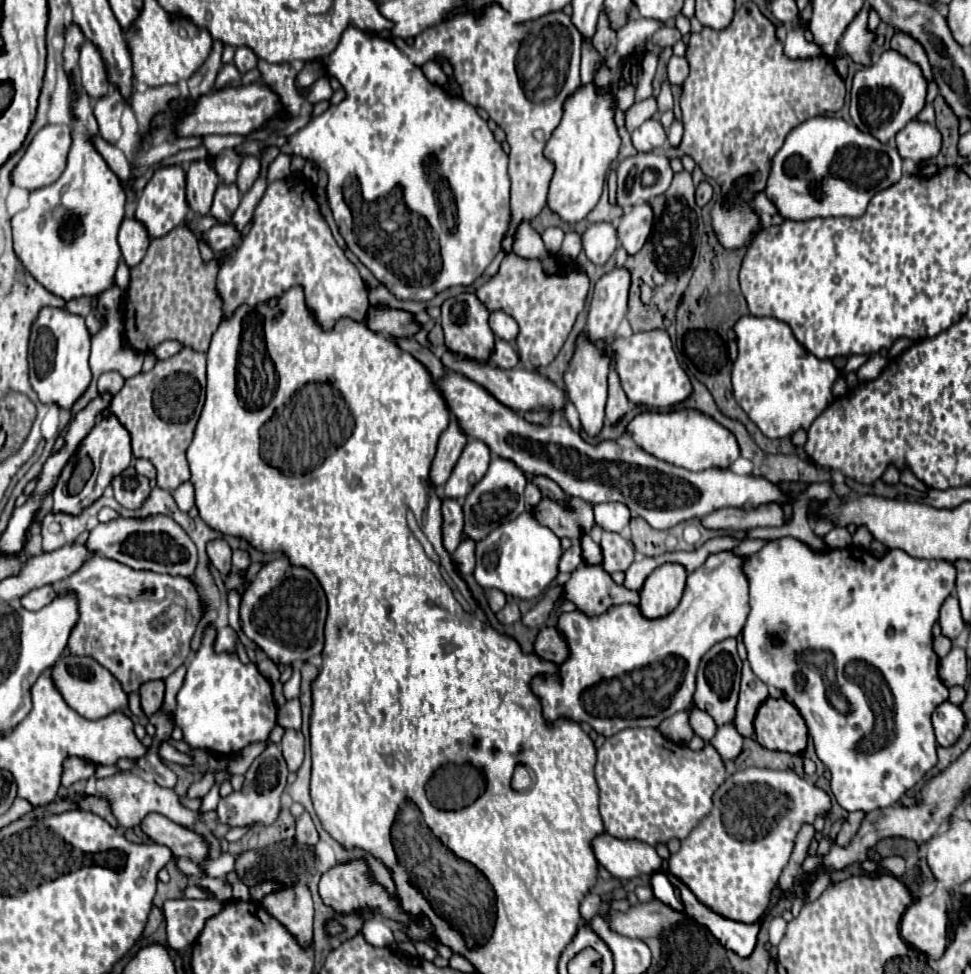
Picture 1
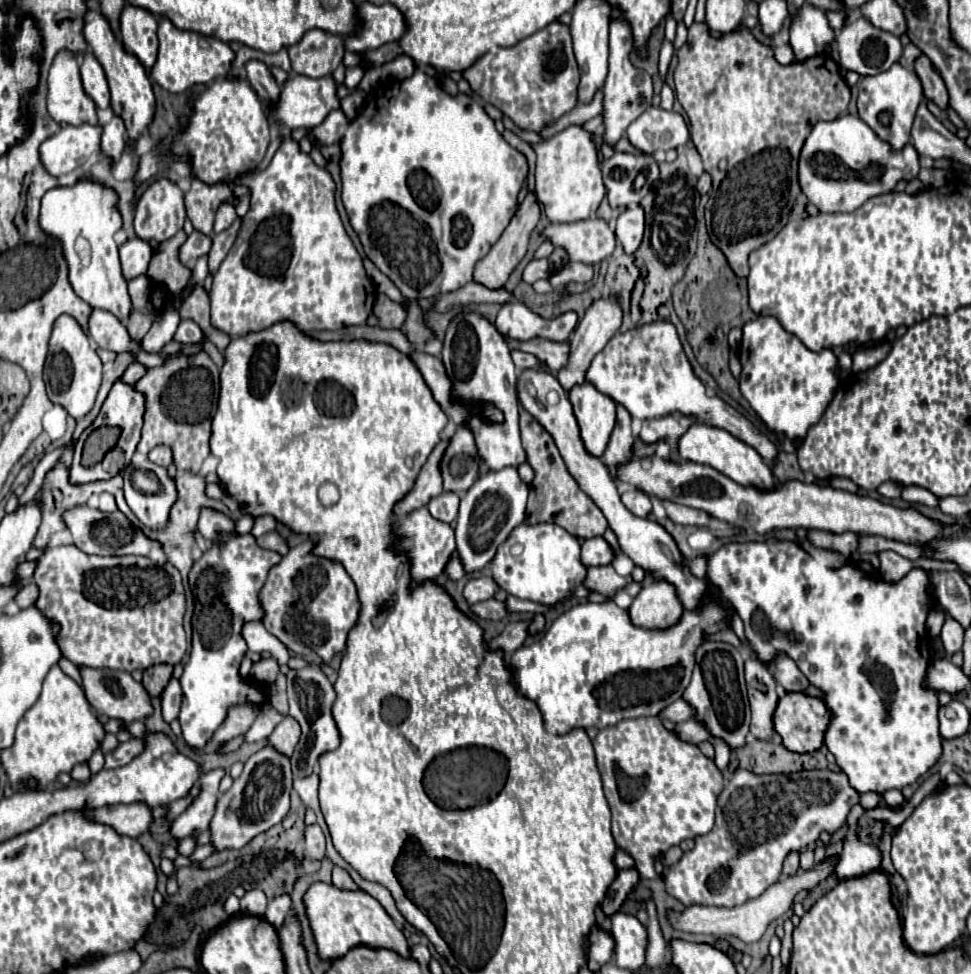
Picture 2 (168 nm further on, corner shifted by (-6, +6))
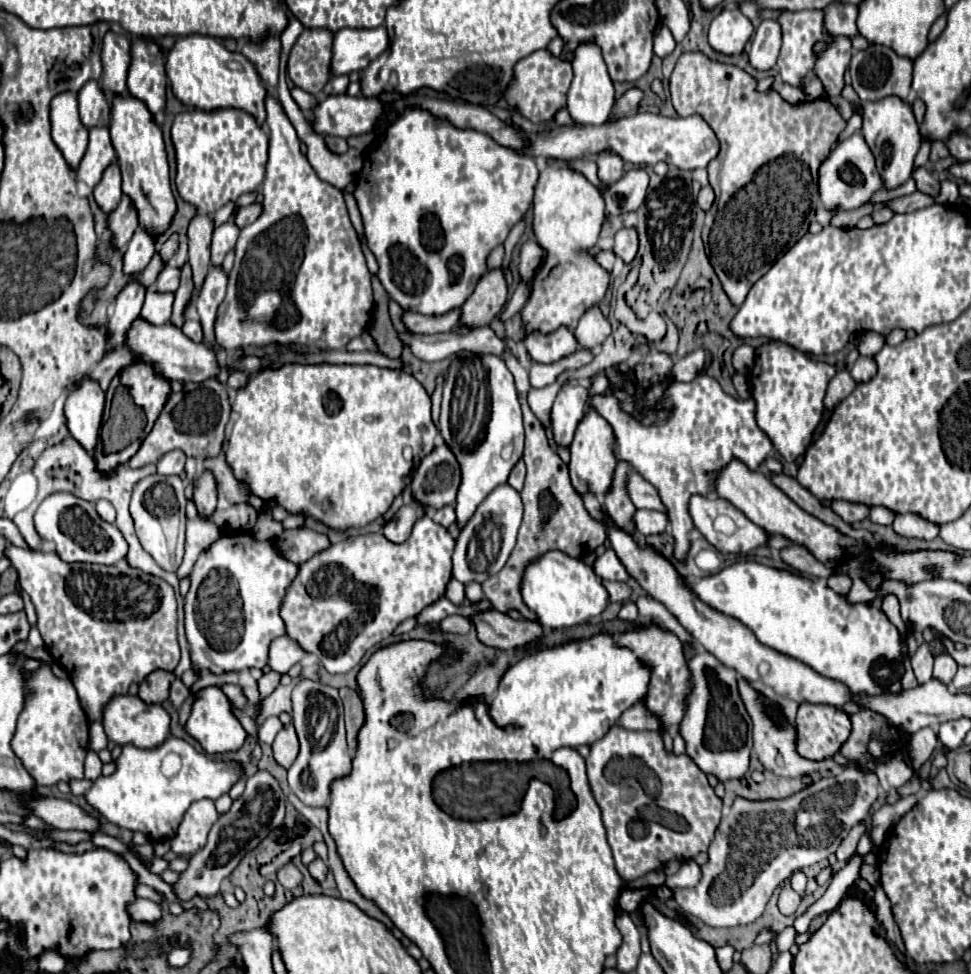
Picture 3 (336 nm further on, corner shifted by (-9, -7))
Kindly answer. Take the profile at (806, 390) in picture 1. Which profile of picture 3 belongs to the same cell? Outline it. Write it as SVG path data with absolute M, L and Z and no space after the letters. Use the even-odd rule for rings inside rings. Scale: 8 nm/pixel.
M769 342L755 350L755 366L749 372L749 386L757 402L759 428L771 436L775 450L787 462L795 462L809 448L813 430L823 416L823 396L833 376L835 366L815 362L787 344Z

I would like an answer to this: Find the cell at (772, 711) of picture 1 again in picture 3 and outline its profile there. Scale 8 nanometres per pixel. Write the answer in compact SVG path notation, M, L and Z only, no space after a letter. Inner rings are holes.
M803 702L797 712L797 750L809 760L831 758L851 734L849 714L829 704Z

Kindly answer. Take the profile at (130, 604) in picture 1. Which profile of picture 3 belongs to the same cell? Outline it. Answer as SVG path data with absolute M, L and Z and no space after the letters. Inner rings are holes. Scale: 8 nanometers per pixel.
M13 544L5 546L3 556L9 558L11 566L19 574L19 586L31 596L31 602L37 610L37 628L45 640L45 648L51 658L63 666L77 688L81 706L91 722L103 720L103 706L119 694L127 694L131 682L139 684L153 670L173 672L179 662L179 644L177 644L177 602L173 588L145 574L137 568L131 568L127 562L117 562L113 566L101 564L67 564L55 556L55 552L35 552L23 550Z

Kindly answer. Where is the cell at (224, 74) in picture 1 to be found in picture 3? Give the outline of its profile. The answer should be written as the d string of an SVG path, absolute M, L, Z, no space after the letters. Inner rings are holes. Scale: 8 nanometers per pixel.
M193 110L193 112L181 112L175 116L173 122L173 144L177 152L177 188L185 202L199 208L203 214L213 214L219 206L225 206L227 202L235 202L241 194L255 192L265 176L265 164L267 164L267 134L263 128L255 124L255 118L249 116L243 110Z

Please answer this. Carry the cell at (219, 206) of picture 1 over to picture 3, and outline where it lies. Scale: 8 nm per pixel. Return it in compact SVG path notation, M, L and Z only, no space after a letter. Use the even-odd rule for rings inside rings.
M225 222L213 232L211 240L211 266L219 266L225 258L225 254L235 246L235 240L239 236L239 228L235 222Z

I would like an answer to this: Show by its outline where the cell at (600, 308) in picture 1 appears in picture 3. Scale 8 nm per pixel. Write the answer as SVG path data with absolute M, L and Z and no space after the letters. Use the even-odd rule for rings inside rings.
M567 382L551 410L551 434L557 446L567 448L571 444L577 424L585 414L585 408L587 408L587 388L571 386Z

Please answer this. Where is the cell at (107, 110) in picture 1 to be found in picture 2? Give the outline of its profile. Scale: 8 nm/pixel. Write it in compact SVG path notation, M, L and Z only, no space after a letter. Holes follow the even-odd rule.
M114 115L110 123L102 125L102 151L116 163L124 151L124 145L126 145L124 121L118 115Z

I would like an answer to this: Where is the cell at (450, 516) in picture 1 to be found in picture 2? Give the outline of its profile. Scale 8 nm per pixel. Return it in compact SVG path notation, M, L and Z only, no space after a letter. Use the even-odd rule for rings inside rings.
M440 493L436 499L432 499L428 503L428 511L434 519L438 521L444 521L444 523L452 523L458 515L458 495L456 493Z

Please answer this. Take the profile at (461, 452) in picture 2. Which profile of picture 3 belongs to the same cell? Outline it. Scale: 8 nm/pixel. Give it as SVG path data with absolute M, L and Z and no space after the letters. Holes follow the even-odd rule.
M439 440L435 450L421 460L419 468L415 468L407 490L411 498L427 510L439 510L447 504L455 504L459 476L459 464L453 452Z

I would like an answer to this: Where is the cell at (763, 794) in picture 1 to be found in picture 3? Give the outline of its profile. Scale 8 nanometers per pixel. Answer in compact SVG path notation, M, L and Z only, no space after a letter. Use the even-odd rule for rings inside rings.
M847 766L837 776L821 778L819 782L803 788L791 798L765 802L737 798L715 832L715 840L709 846L709 862L701 868L703 876L699 884L693 888L677 888L673 892L677 904L685 912L697 916L709 926L727 928L755 922L763 914L773 890L783 880L787 880L793 874L793 870L801 870L805 866L829 858L837 850L841 840L849 834L849 830L869 814L869 808L877 800L877 796L879 796L877 774L873 770L863 770L861 766Z

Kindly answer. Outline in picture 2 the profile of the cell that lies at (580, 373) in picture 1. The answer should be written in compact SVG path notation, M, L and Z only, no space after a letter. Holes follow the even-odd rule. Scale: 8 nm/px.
M584 381L568 391L568 397L574 405L576 419L580 423L580 435L588 453L600 457L608 445L608 437L616 421L616 403L600 393L592 383Z

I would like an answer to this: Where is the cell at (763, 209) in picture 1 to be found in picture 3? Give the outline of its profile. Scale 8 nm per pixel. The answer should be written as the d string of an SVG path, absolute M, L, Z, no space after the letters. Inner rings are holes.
M883 203L865 204L852 211L839 211L831 220L831 225L838 228L853 228L865 215L871 215L874 211L884 208Z

